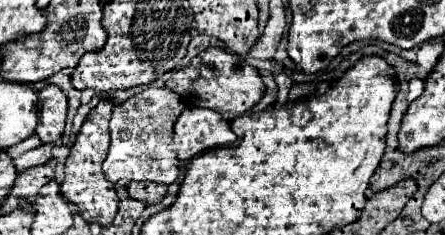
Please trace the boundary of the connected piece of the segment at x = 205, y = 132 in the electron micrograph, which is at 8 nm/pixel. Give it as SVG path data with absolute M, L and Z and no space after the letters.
M188 107L182 111L174 125L172 149L182 161L190 161L208 149L228 147L234 143L236 135L232 133L230 123L222 119L220 113L210 109Z

